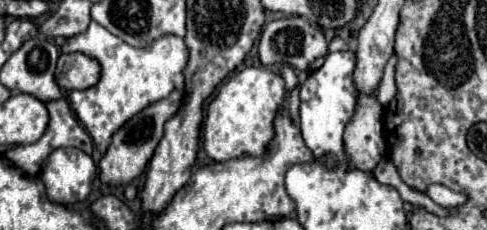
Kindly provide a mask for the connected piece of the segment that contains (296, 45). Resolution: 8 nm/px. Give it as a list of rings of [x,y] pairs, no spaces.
[[[295,16],[295,18],[283,18],[267,24],[261,32],[259,40],[259,58],[265,66],[275,64],[291,64],[295,70],[309,70],[309,64],[315,62],[317,58],[327,54],[327,40],[321,32],[321,28],[311,26],[309,20]]]

